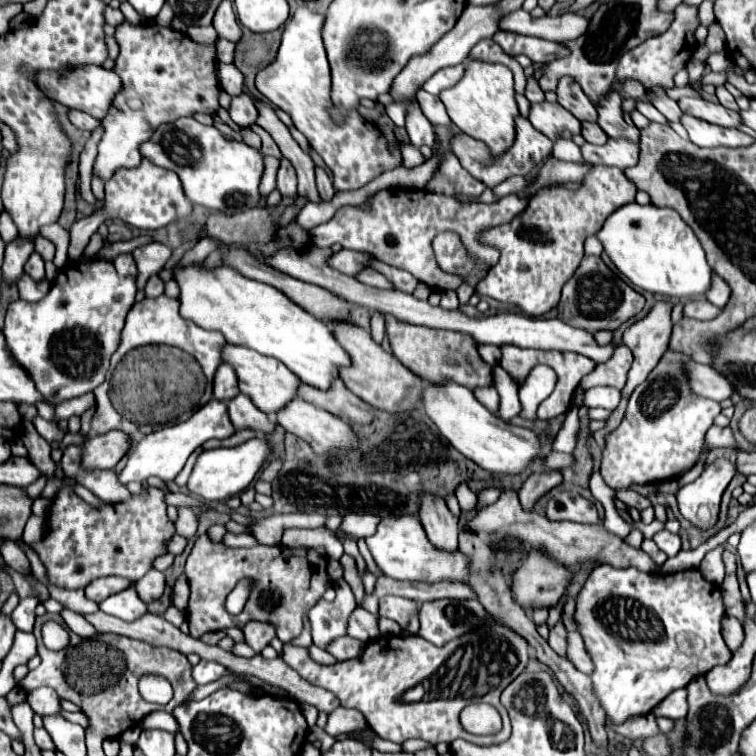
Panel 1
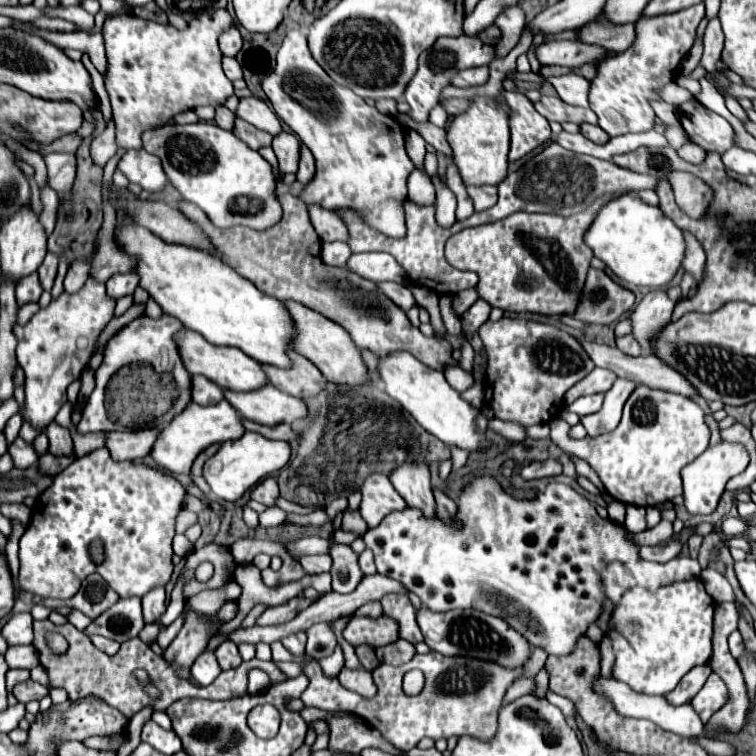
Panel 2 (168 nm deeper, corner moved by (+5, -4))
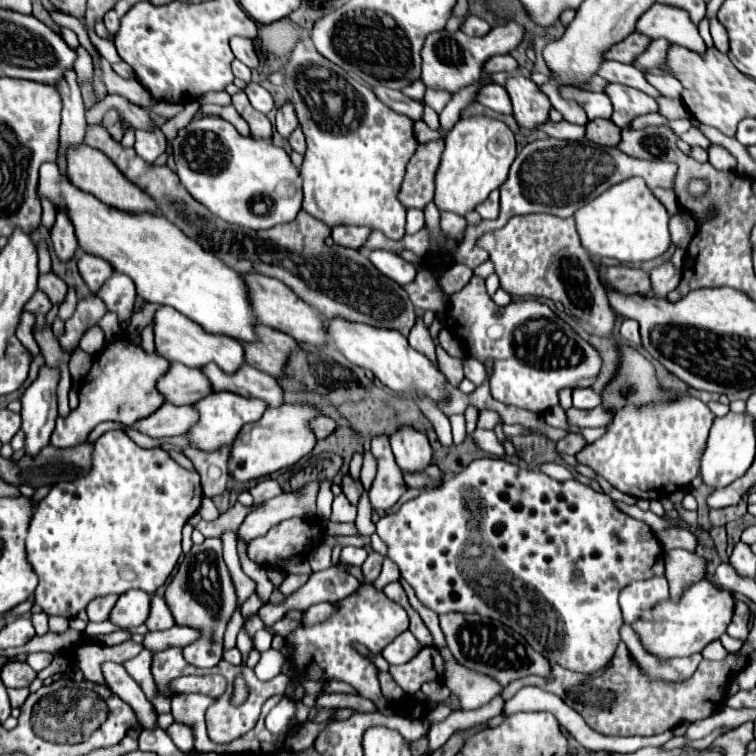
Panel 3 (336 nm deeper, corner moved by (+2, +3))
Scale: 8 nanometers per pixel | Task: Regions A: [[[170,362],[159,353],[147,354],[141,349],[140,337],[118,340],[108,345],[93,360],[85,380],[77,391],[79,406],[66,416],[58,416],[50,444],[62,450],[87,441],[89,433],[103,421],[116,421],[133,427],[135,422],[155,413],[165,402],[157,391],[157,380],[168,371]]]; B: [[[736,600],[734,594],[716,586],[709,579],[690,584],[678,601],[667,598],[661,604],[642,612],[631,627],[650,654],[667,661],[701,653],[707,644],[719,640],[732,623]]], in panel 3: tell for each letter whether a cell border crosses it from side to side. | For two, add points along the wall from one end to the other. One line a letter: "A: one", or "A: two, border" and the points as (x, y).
A: one
B: one

